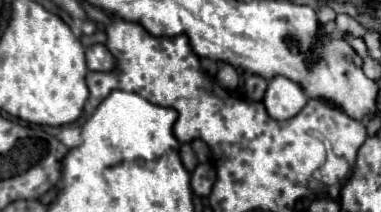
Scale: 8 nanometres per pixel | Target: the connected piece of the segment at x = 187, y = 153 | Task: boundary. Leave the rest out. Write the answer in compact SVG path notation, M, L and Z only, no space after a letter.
M182 144L182 148L180 148L180 158L182 158L182 162L184 162L184 166L186 166L188 172L192 172L192 170L196 168L196 164L198 164L196 154L194 154L194 150L192 150L190 144Z

